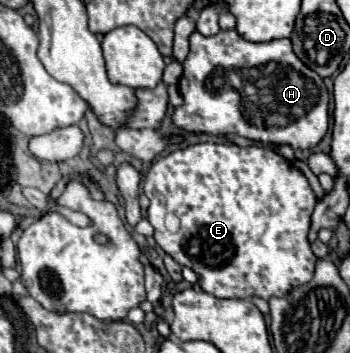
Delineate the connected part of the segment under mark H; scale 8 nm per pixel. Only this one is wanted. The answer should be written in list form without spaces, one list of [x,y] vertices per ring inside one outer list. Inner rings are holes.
[[[198,30],[190,34],[190,52],[184,60],[180,78],[180,94],[184,104],[174,110],[174,122],[186,132],[206,134],[238,134],[248,140],[266,144],[290,146],[294,150],[312,150],[328,132],[328,104],[330,96],[324,80],[298,60],[292,50],[290,38],[270,42],[248,42],[236,30],[220,30],[214,36],[202,36]]]

